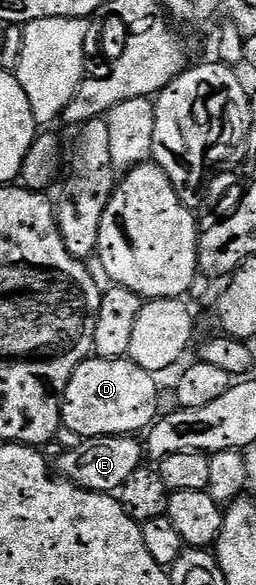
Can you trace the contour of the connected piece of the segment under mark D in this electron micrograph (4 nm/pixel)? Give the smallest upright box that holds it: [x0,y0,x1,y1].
[62,356,160,440]

